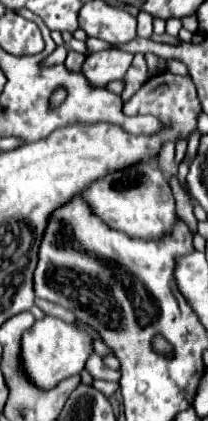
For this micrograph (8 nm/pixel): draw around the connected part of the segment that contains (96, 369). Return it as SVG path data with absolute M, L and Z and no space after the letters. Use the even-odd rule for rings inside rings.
M95 353L88 358L85 369L92 375L93 379L118 382L121 377L119 371L107 367L103 362L102 357Z

